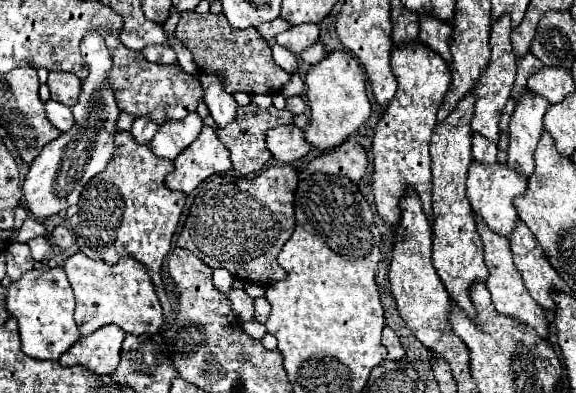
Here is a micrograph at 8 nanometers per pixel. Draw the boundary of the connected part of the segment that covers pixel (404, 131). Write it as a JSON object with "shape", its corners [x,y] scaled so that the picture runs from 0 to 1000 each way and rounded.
{"shape":[[[731,107],[682,122],[679,178],[689,193],[689,234],[675,260],[672,280],[665,285],[648,346],[651,422],[644,458],[655,545],[668,570],[689,575],[696,560],[693,514],[707,483],[717,483],[727,499],[738,545],[745,550],[745,570],[752,570],[745,366],[752,331],[759,321],[759,280],[769,265],[769,249],[783,214],[783,183],[769,148],[741,117],[734,117]]]}

